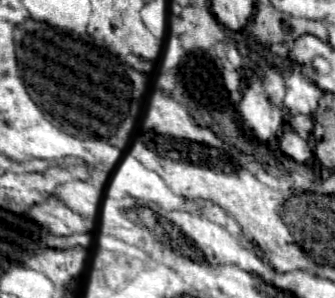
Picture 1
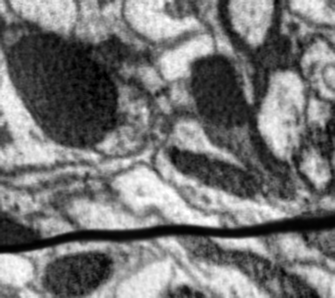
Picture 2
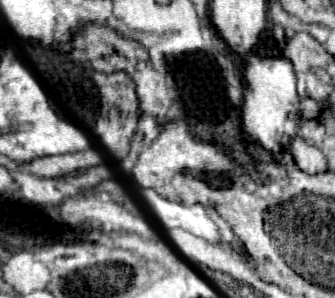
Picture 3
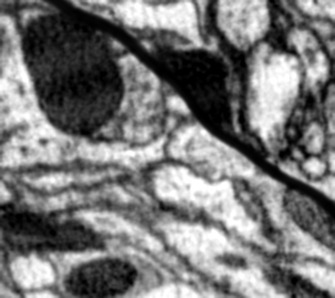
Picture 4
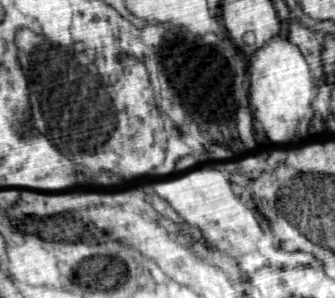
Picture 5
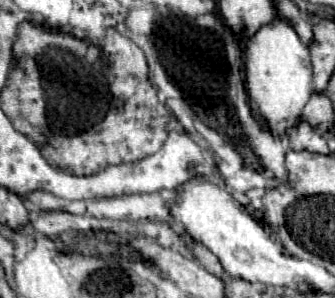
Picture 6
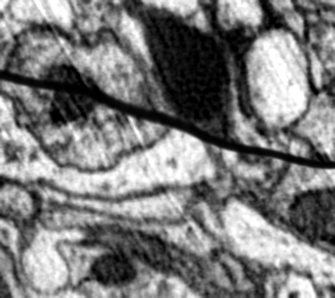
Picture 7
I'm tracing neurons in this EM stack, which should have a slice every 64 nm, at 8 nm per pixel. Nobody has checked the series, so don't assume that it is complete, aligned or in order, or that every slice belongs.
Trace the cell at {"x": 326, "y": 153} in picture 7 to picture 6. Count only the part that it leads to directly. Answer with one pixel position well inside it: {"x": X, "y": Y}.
{"x": 319, "y": 112}

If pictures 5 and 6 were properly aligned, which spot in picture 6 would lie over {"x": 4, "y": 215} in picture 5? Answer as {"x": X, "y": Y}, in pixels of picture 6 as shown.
{"x": 6, "y": 228}

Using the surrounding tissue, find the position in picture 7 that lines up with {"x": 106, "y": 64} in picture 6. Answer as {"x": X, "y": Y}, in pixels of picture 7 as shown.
{"x": 104, "y": 77}

